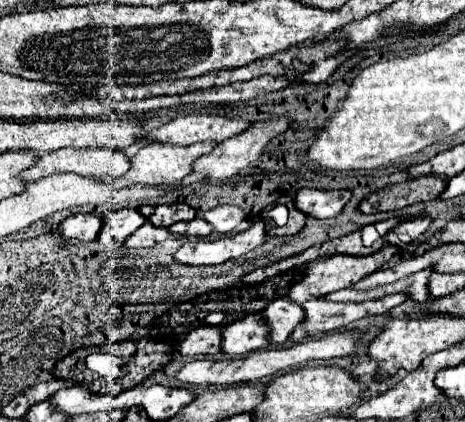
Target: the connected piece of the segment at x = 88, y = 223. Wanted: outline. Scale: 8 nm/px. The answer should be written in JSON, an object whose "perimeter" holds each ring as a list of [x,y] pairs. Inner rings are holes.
{"perimeter":[[[78,213],[78,215],[70,215],[66,217],[60,225],[58,231],[66,237],[66,239],[78,239],[78,241],[94,241],[100,233],[102,221],[92,215],[92,213]]]}

